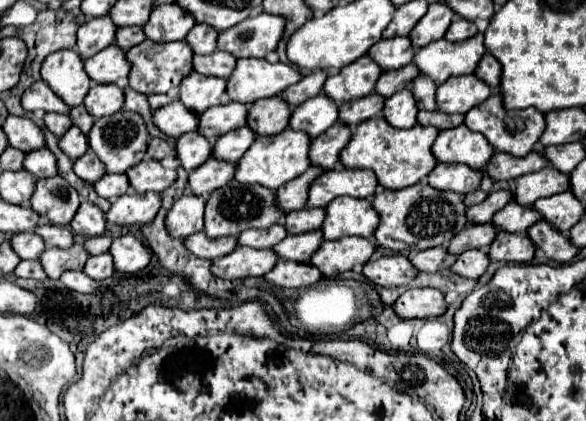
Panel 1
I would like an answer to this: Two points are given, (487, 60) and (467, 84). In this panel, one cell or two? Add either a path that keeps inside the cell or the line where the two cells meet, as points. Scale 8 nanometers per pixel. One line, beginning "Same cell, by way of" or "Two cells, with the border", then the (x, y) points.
Two cells, with the border (473, 73), (479, 79), (481, 79), (482, 82), (487, 83), (487, 85), (489, 85), (489, 87), (492, 88), (493, 91)

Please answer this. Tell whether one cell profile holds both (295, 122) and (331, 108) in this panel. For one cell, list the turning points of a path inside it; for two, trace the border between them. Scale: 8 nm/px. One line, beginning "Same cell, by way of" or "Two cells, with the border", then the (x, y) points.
Same cell, by way of (313, 108)

